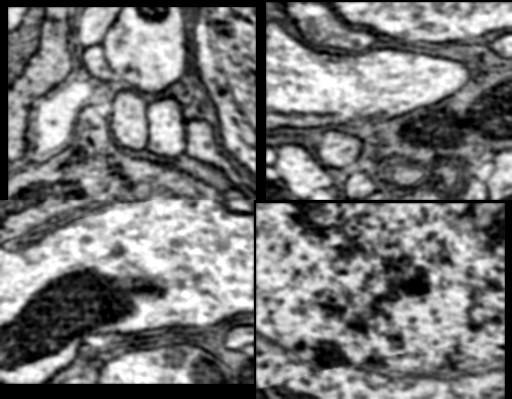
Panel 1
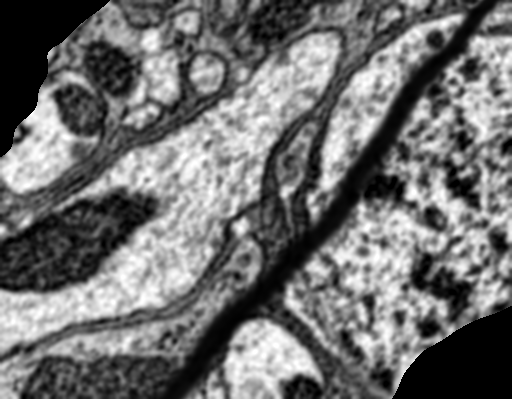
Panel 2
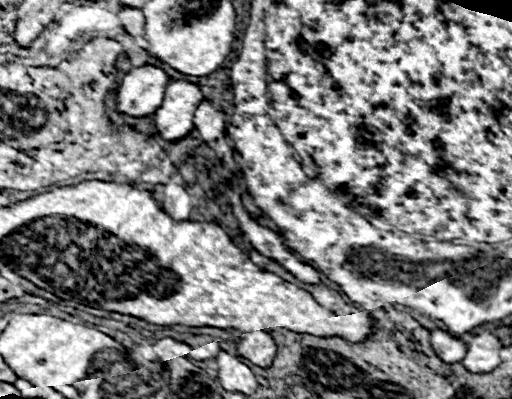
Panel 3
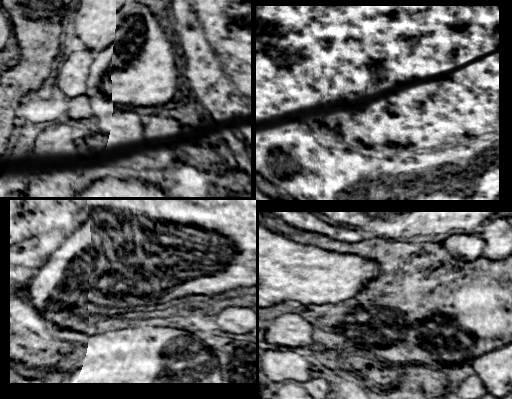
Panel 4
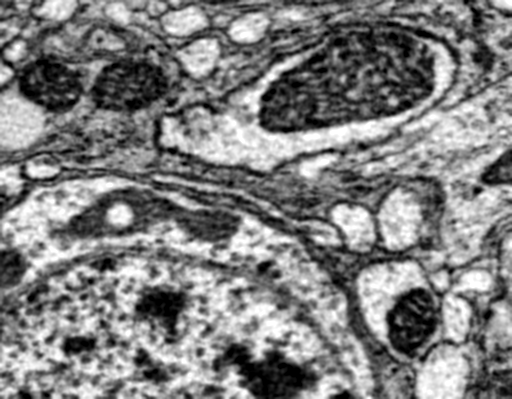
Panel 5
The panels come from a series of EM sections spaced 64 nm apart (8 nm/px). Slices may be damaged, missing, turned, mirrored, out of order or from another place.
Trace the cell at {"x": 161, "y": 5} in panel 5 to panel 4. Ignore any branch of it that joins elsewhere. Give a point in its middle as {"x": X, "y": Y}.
{"x": 317, "y": 389}

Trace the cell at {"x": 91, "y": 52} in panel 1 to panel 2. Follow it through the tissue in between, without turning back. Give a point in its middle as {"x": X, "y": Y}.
{"x": 214, "y": 388}

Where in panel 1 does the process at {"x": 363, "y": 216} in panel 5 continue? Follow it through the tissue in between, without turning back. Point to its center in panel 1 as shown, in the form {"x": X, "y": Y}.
{"x": 166, "y": 130}

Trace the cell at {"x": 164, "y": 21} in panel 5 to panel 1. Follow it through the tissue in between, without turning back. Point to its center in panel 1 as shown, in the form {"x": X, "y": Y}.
{"x": 302, "y": 175}

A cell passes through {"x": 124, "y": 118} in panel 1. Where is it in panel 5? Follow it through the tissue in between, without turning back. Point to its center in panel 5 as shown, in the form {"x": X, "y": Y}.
{"x": 400, "y": 212}

